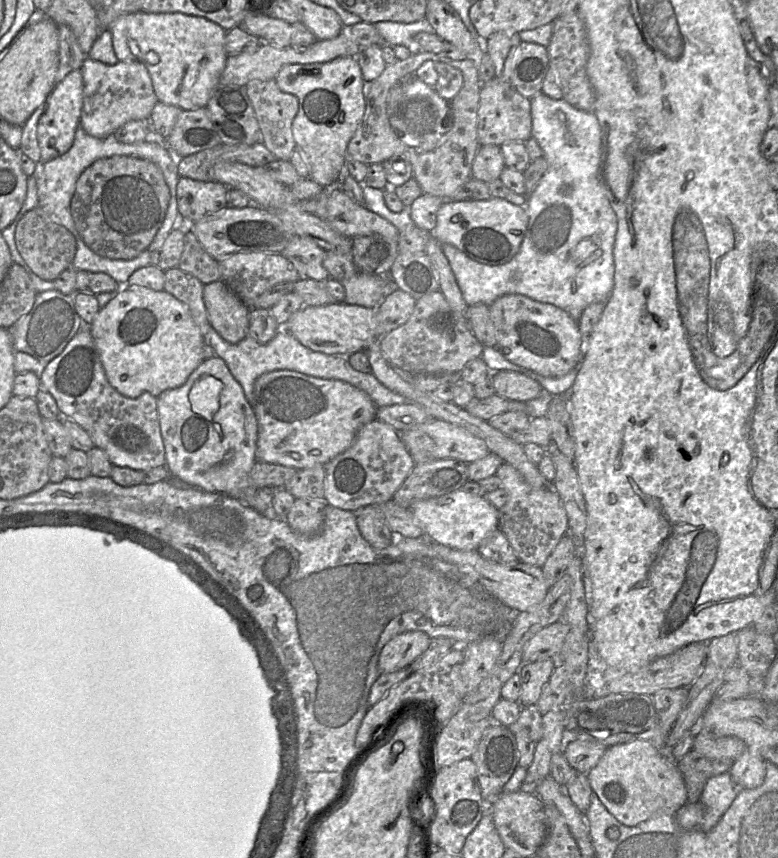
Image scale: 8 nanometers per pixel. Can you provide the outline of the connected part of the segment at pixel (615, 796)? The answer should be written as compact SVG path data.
M633 740L623 744L617 744L614 746L610 746L606 749L603 756L597 763L595 767L593 767L586 774L589 784L591 786L592 791L597 795L602 804L606 807L606 809L623 825L633 827L637 826L639 823L646 821L647 819L653 817L656 814L668 814L668 815L676 815L676 813L687 804L687 790L685 786L685 782L681 772L677 767L676 761L670 761L666 758L666 755L661 751L660 748L656 747L653 743L647 740Z

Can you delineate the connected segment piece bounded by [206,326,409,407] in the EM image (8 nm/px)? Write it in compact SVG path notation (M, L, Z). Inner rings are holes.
M211 326L206 336L206 344L214 349L216 356L225 361L234 378L241 384L245 397L252 407L254 384L257 378L277 370L292 370L317 378L345 381L366 392L377 407L409 402L401 394L393 392L383 385L372 372L363 373L355 370L349 363L347 355L327 355L311 350L284 328L280 328L276 336L267 344L260 344L249 336L237 344L231 344L225 341Z

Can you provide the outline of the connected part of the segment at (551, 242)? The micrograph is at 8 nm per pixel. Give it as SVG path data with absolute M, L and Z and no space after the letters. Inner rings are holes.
M539 93L530 99L532 137L543 151L548 168L526 200L529 221L517 254L500 265L487 265L471 259L451 244L442 244L447 258L468 304L492 304L506 294L520 294L533 300L550 303L565 310L579 321L583 310L591 303L606 303L614 286L613 246L617 232L617 218L608 199L608 192L601 177L602 129L593 112L577 109L564 99L553 99Z

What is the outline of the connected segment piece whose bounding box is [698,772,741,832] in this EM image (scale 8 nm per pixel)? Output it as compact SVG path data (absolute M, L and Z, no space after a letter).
M728 772L708 779L700 798L704 807L704 815L698 829L703 832L712 830L740 790Z

